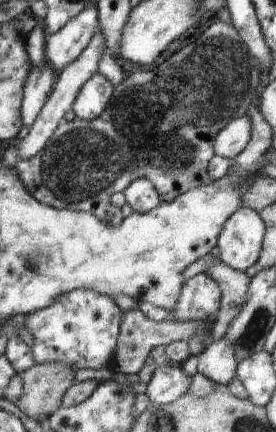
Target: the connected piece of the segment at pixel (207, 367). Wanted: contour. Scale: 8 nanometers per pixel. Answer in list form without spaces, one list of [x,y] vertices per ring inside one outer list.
[[[226,338],[211,341],[198,356],[197,371],[220,385],[228,385],[238,369],[236,347]]]

